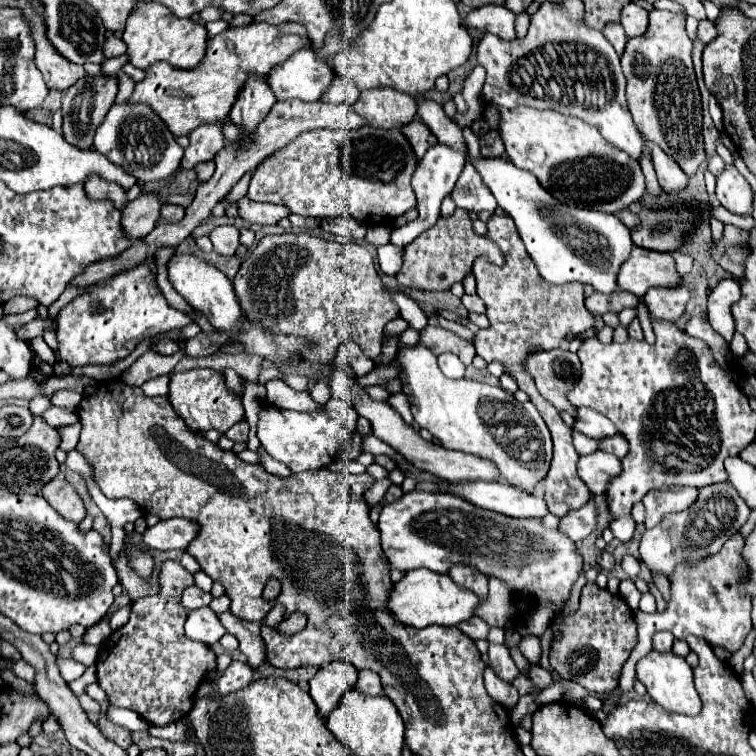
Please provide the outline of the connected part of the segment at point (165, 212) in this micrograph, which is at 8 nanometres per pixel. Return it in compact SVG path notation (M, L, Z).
M164 204L164 206L160 208L160 218L158 218L158 222L160 222L160 224L166 224L166 222L178 222L182 216L184 216L184 208L182 208L182 206Z

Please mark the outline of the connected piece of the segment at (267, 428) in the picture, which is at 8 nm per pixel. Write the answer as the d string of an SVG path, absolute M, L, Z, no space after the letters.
M334 398L324 406L324 412L292 412L292 410L280 410L274 406L264 406L260 410L260 422L258 422L258 438L260 444L266 448L266 452L278 460L284 462L292 472L304 472L304 470L318 470L326 468L336 460L340 442L350 436L350 432L356 428L358 414L352 408L350 402Z

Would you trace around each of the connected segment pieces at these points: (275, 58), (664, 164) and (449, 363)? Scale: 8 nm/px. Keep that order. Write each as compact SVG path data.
M268 24L228 28L216 38L210 38L200 66L192 70L172 68L166 62L154 62L152 68L146 68L146 76L134 86L130 104L150 106L174 136L188 136L202 124L224 120L246 76L250 72L266 76L276 64L296 52L300 44L304 44L304 40L298 36L278 36L276 26Z
M656 144L650 146L652 150L652 162L654 170L658 174L658 182L664 190L680 190L686 186L686 174L680 170L680 166Z
M440 354L438 366L448 378L464 378L466 366L460 362L460 358L456 354Z

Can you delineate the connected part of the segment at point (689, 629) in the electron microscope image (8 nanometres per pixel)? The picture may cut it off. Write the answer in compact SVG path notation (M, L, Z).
M734 534L720 552L692 562L678 564L670 576L670 600L664 614L634 614L638 624L638 644L630 654L630 660L622 668L620 692L632 692L636 684L636 660L652 650L652 636L656 632L668 630L676 638L698 636L704 638L710 646L722 646L728 652L740 650L746 634L752 630L750 620L750 596L742 594L742 588L748 584L748 566L742 556L744 536Z

